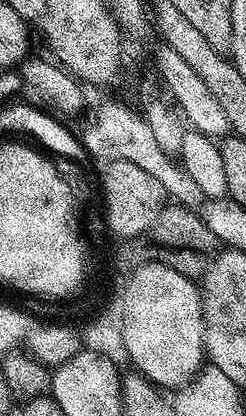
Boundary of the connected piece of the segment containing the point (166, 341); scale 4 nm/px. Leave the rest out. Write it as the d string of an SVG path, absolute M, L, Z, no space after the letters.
M150 263L127 278L125 297L125 343L129 359L156 387L175 390L196 377L205 364L204 320L197 282L178 275L170 267Z

